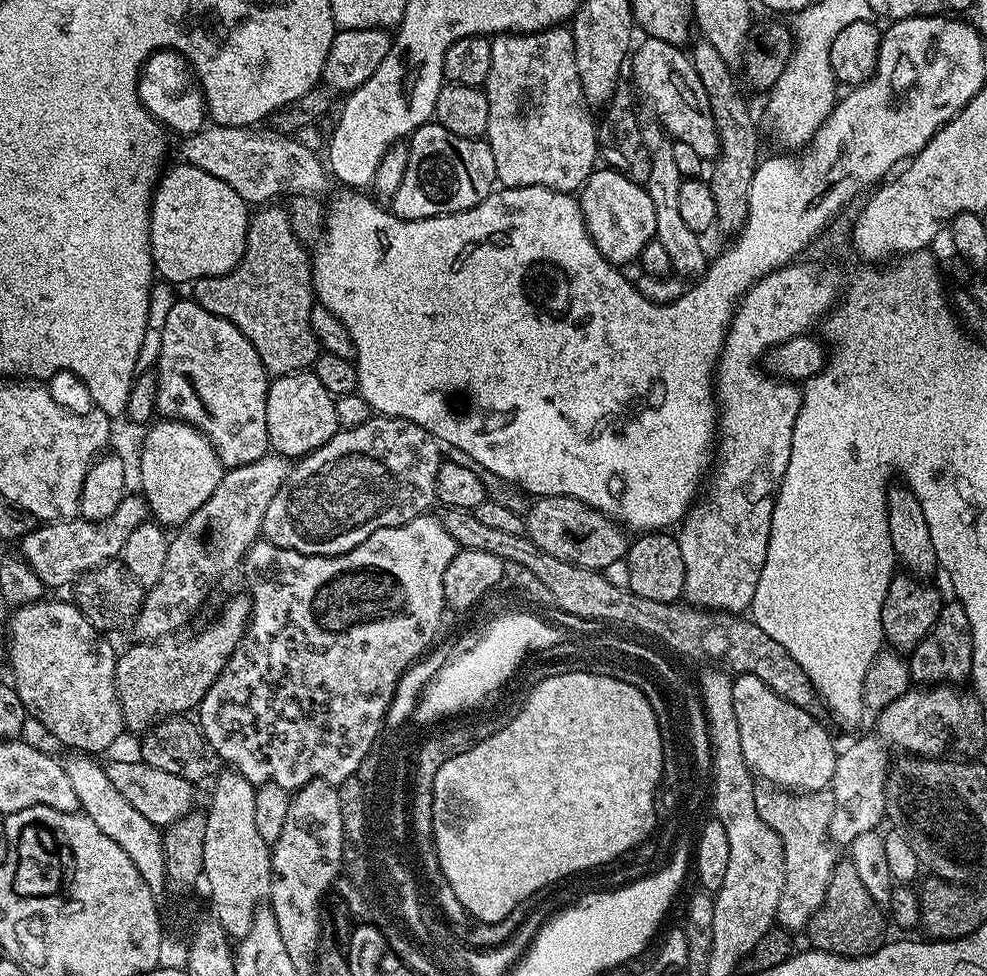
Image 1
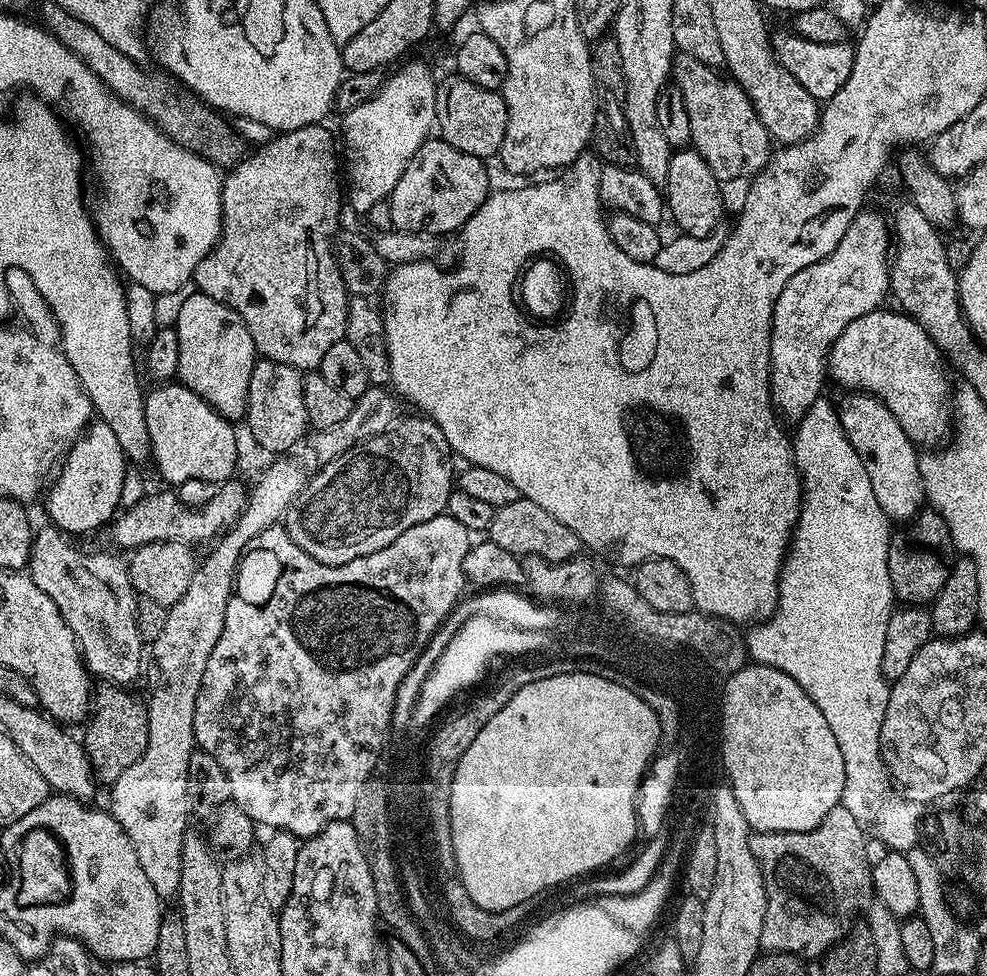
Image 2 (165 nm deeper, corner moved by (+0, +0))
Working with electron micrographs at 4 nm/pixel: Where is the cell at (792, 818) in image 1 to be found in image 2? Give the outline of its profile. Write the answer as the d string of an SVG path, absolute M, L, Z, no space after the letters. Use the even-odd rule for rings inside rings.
M842 806L830 810L830 814L826 814L826 818L814 830L809 832L752 832L750 835L750 850L754 854L754 858L760 863L762 870L762 882L766 886L766 918L762 921L762 938L760 939L760 947L765 953L767 952L788 952L794 953L803 959L823 957L832 946L843 941L846 935L853 927L854 918L858 917L873 903L874 893L872 890L872 864L870 856L868 860L868 844L866 833L862 825L858 822L858 818L854 818L854 814L850 814L850 810L846 810Z

